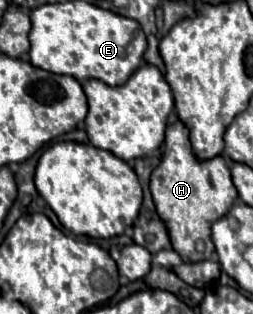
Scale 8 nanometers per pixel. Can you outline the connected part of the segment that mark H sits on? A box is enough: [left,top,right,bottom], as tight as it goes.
[151,119,237,263]

